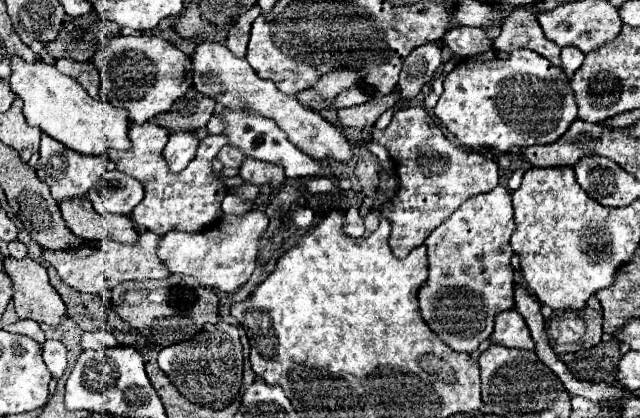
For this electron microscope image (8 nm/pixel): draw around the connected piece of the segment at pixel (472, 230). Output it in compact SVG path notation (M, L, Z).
M498 184L492 192L468 198L462 208L444 220L424 242L428 248L430 276L418 292L420 312L432 332L436 332L436 336L458 352L476 352L480 342L492 334L496 314L514 306L514 268L510 266L510 236L514 234L514 228L516 222L510 192Z

